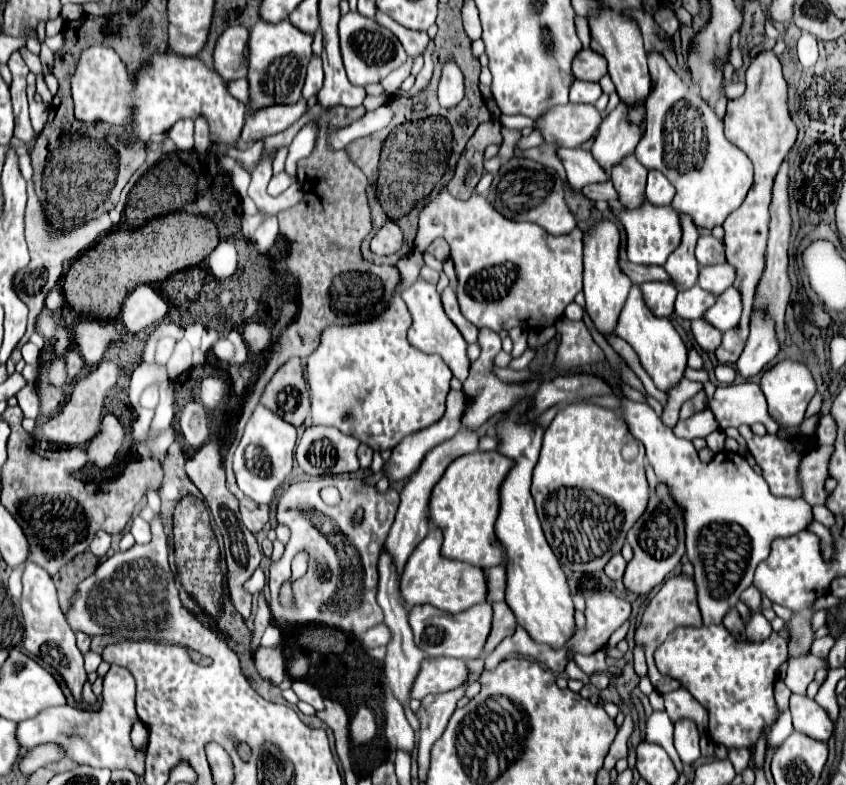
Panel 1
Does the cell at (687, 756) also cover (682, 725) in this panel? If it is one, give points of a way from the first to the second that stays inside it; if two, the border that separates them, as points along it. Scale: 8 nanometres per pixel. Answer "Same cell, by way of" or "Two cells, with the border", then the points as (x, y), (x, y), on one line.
Same cell, by way of (682, 741)

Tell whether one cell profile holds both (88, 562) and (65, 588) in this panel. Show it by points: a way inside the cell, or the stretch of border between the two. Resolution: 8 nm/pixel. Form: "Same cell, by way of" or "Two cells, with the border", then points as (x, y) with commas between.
Same cell, by way of (72, 571)

